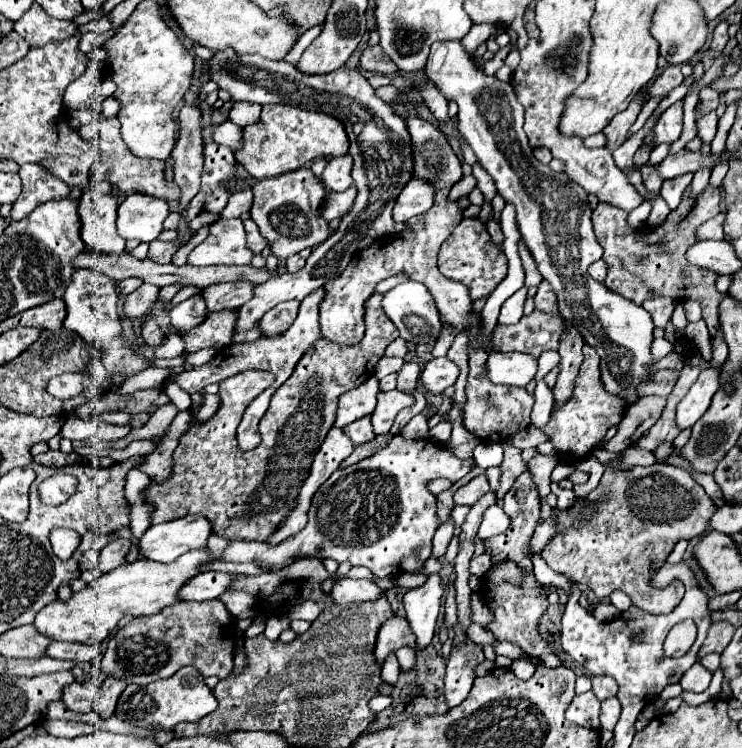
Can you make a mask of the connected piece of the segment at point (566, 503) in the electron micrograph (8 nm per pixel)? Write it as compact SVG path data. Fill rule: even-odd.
M551 482L551 492L557 496L557 507L562 510L572 506L577 497L573 491L562 489L557 483Z

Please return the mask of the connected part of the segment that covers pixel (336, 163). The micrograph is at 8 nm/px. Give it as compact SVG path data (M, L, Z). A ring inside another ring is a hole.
M340 155L340 157L328 159L328 165L326 165L324 173L320 175L320 179L322 179L322 183L328 189L332 189L332 191L344 191L346 187L352 185L350 167L352 167L350 155Z

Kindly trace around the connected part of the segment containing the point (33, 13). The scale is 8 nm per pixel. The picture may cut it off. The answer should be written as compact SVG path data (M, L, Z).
M34 3L30 11L26 11L26 15L18 23L14 23L14 31L22 35L30 43L30 47L42 47L46 43L62 41L74 35L76 25L72 21L60 21L46 15L44 9Z

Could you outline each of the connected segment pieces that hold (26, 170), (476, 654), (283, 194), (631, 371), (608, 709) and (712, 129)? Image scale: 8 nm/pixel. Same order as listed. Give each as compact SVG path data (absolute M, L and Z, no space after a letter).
M26 163L20 167L20 179L22 179L22 193L18 201L12 205L10 221L24 219L38 205L52 199L64 199L70 193L66 183L54 179L50 173L46 173L42 167L34 163Z
M470 639L466 641L466 645L452 647L444 677L444 697L450 709L466 699L474 681L474 667L478 667L484 659L486 657L482 653L482 647L472 643Z
M302 167L298 171L278 175L272 179L262 179L254 183L254 205L250 209L252 221L258 225L262 237L268 241L272 255L276 255L280 261L288 259L294 253L300 253L306 247L316 247L322 243L330 231L328 227L318 227L320 213L318 207L314 207L312 193L318 193L318 179L312 177L312 171Z
M436 41L426 63L426 75L446 99L458 105L458 133L490 173L504 201L516 207L522 239L540 275L552 285L562 317L566 317L600 355L604 389L624 399L626 405L634 405L638 401L636 387L652 377L650 365L654 365L654 359L650 347L654 341L654 323L644 307L606 291L602 283L590 279L588 267L602 257L602 247L592 229L592 209L586 191L572 183L566 173L554 173L534 157L522 129L524 111L516 101L512 85L488 77L478 69L474 57L466 53L460 41Z
M608 697L602 701L602 711L600 711L600 723L602 729L612 731L614 725L618 723L618 715L620 715L620 703L616 697Z
M708 113L704 117L696 117L698 121L698 137L702 137L704 143L712 143L714 135L716 135L716 125L718 125L718 117L716 113Z

